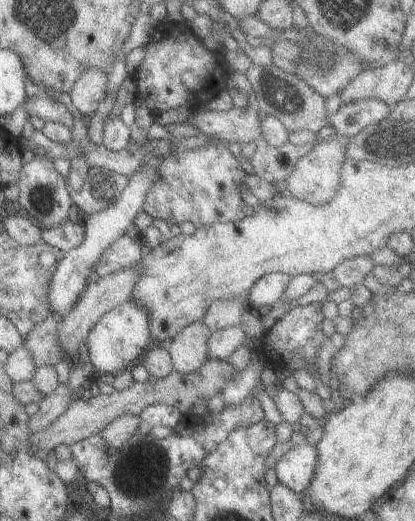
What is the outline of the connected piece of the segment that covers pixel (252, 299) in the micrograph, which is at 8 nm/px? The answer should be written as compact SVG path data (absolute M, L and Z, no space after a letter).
M270 272L257 279L245 298L248 308L257 312L269 310L282 299L289 279L289 276L280 272Z

